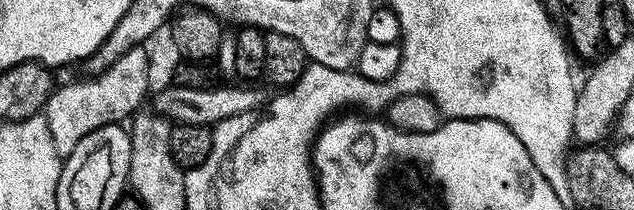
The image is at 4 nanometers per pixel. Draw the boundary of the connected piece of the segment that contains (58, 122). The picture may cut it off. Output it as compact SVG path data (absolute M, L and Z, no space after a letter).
M141 46L127 50L110 68L90 75L90 80L77 80L62 88L60 85L50 94L43 115L49 123L58 156L69 156L81 139L91 134L91 130L128 121L144 105L141 103L149 92L149 56L145 50Z

